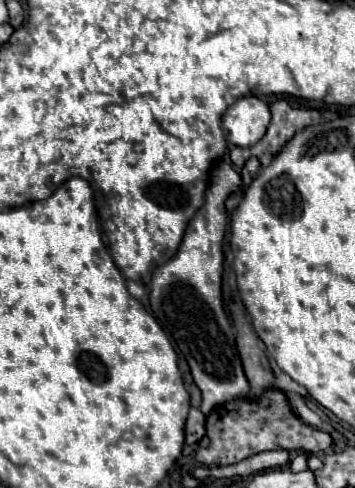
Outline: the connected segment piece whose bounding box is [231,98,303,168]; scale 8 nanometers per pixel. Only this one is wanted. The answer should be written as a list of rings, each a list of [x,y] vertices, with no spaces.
[[[279,98],[271,104],[271,126],[267,128],[267,134],[249,148],[231,146],[231,162],[243,168],[249,158],[261,160],[265,152],[277,156],[285,148],[285,144],[293,138],[293,134],[299,132],[301,128],[303,128],[303,118],[299,116],[299,112],[293,112],[289,102],[285,98]]]

